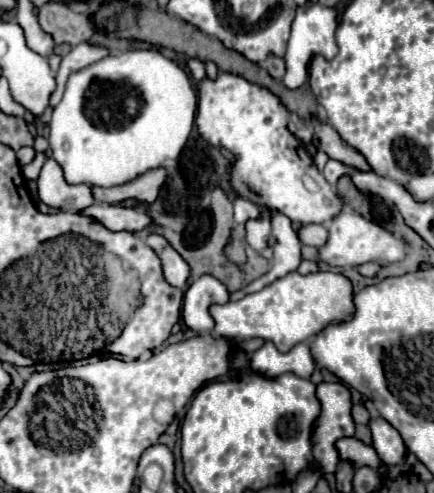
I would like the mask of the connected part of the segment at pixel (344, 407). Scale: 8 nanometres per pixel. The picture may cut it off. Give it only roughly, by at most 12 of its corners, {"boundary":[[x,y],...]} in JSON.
{"boundary":[[320,383],[322,413],[312,435],[322,473],[334,473],[336,441],[354,435],[342,383]]}

